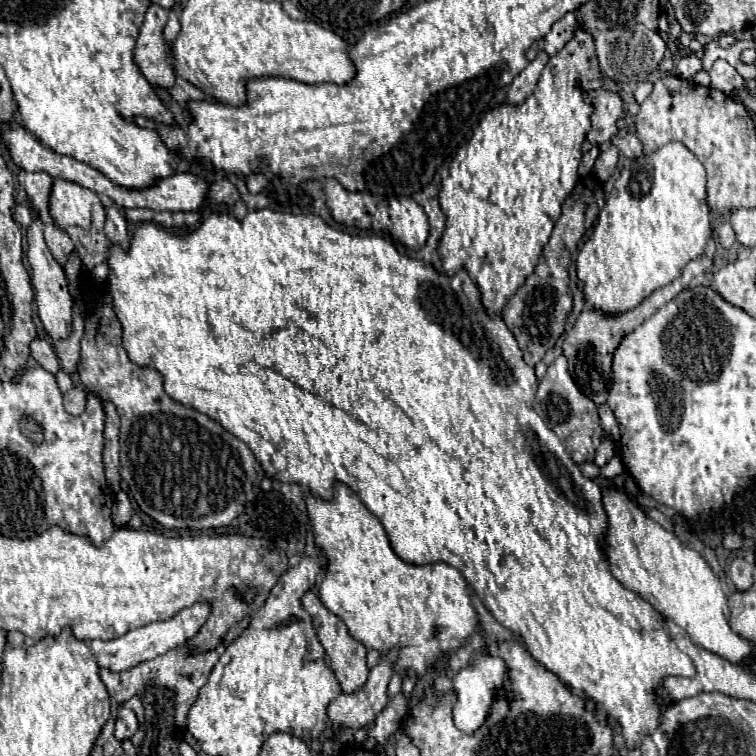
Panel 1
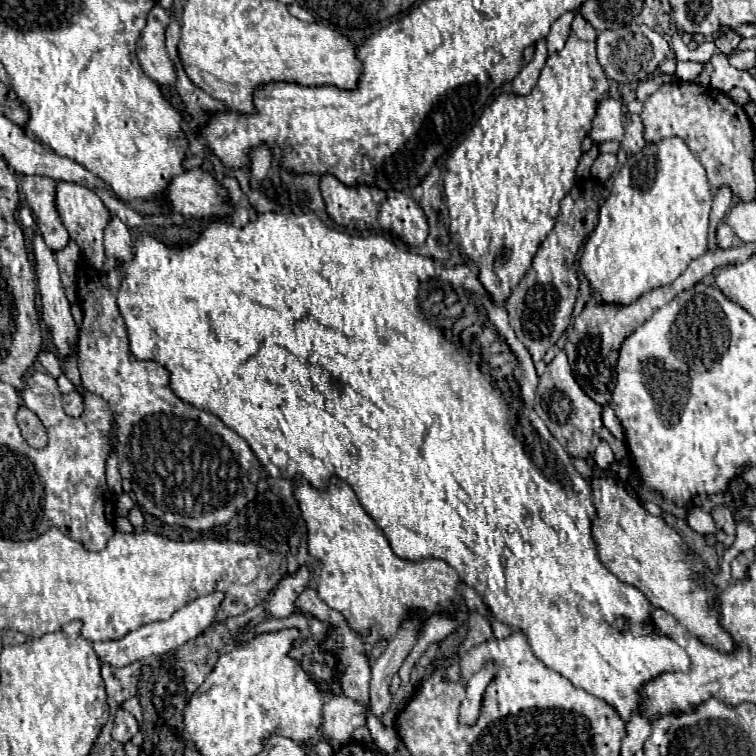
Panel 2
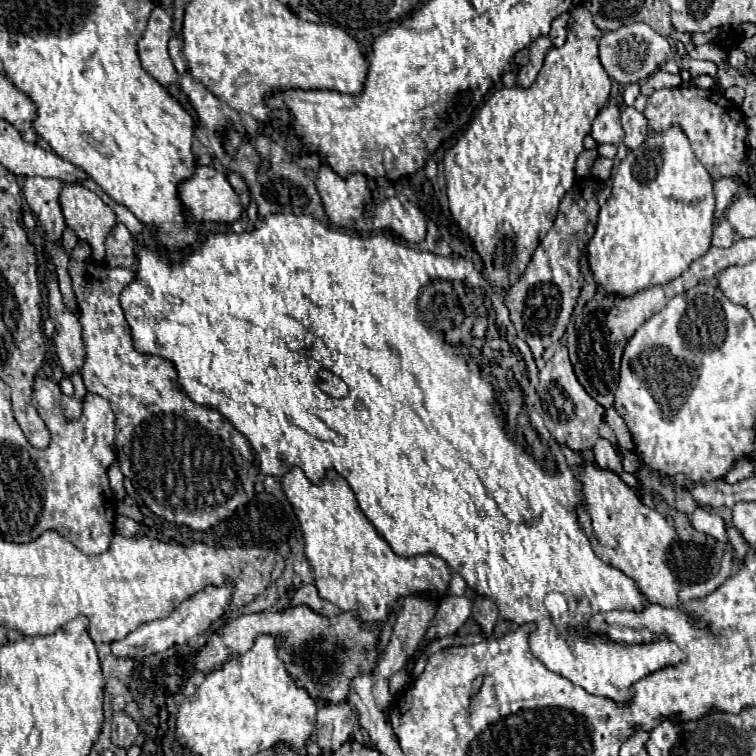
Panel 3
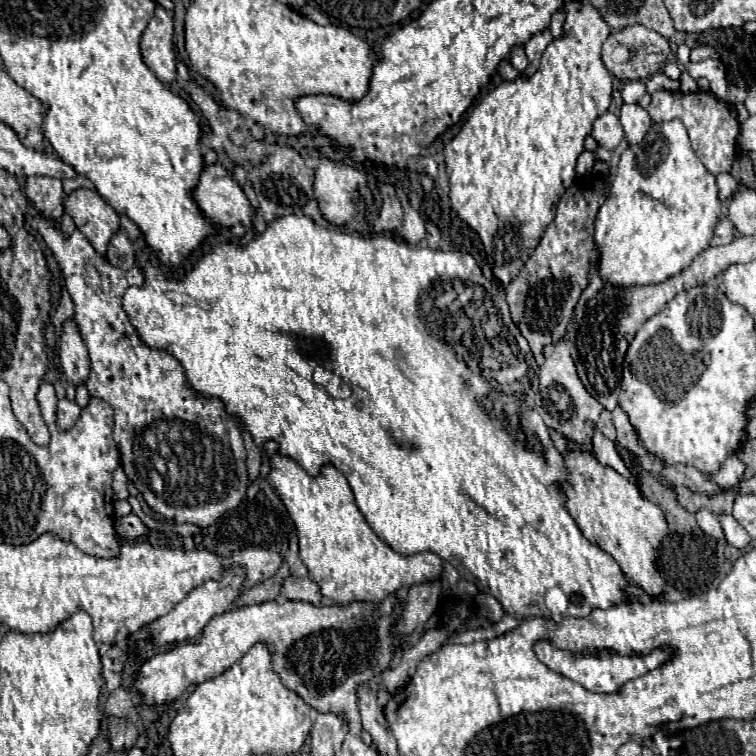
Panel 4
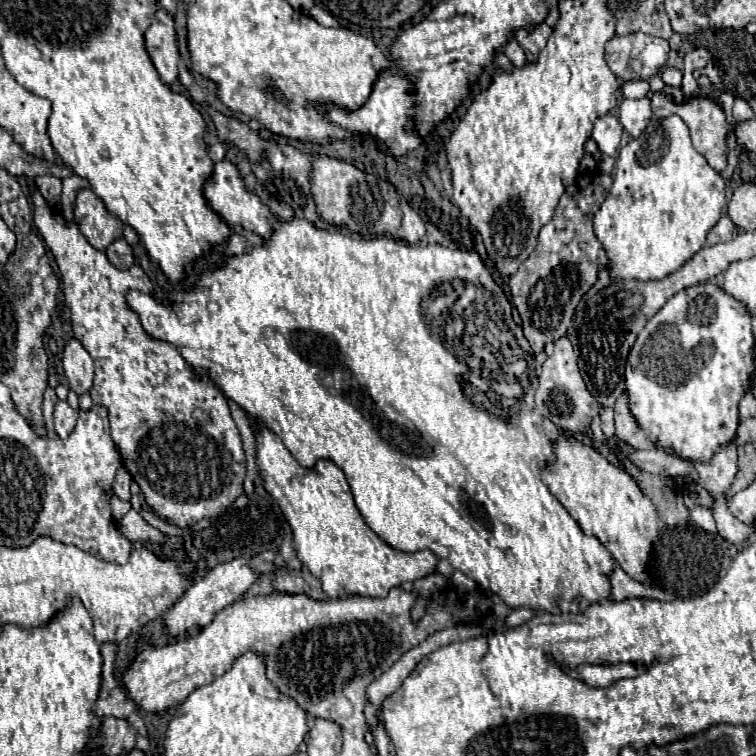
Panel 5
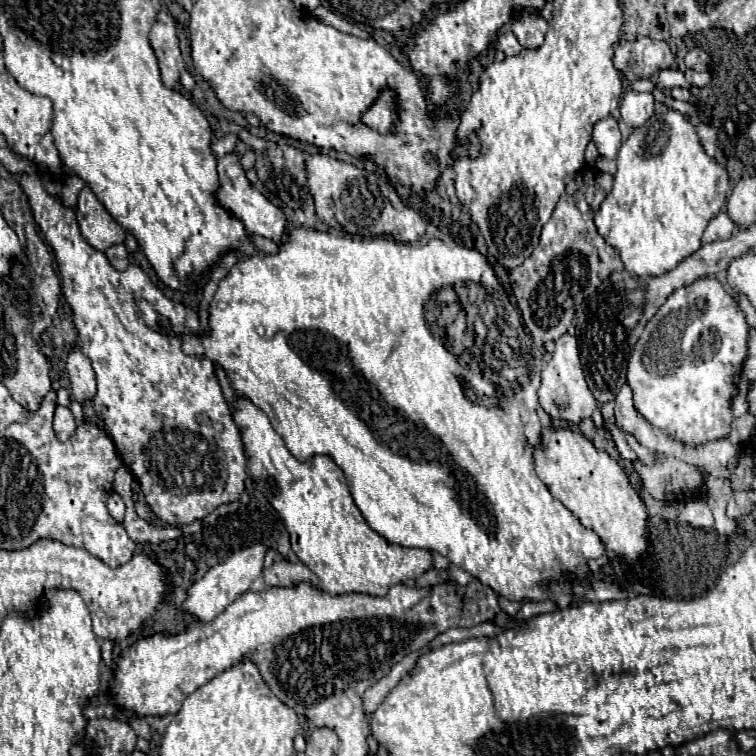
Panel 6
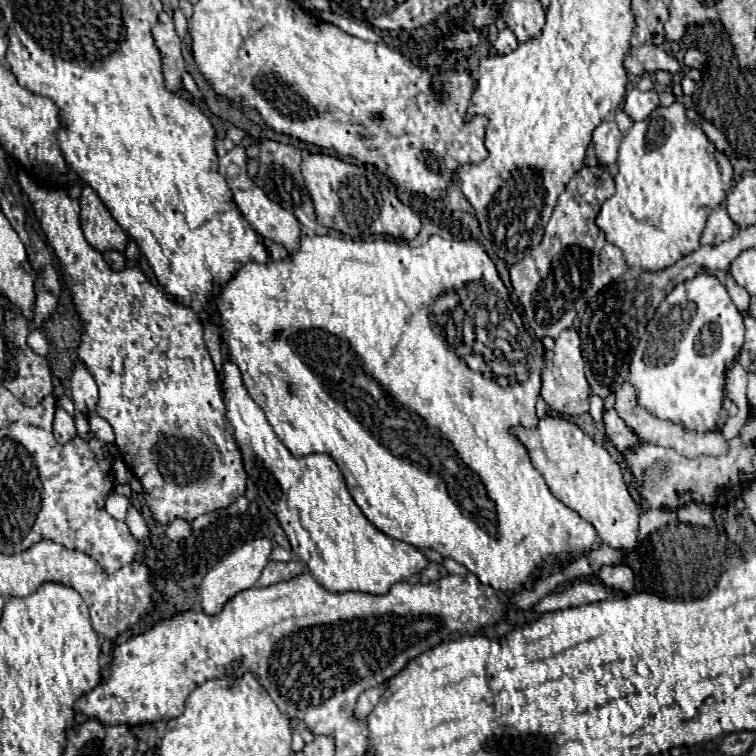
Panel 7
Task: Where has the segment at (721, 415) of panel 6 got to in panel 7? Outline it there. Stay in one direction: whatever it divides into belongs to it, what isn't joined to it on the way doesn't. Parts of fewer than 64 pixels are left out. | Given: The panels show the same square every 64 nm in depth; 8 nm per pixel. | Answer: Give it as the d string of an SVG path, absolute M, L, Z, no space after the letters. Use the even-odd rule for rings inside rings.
M704 270L678 286L682 290L676 292L674 288L674 292L662 300L654 318L648 322L648 336L640 338L638 348L632 356L628 382L638 388L638 402L658 418L680 422L682 426L692 430L720 430L726 420L726 414L722 410L724 372L732 366L736 354L744 344L742 314L734 306L724 284Z

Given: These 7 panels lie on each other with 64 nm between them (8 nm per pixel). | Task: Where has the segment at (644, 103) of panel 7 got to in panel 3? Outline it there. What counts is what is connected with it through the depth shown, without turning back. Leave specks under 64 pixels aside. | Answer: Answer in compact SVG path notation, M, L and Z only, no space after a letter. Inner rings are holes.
M626 106L622 110L622 128L624 128L624 144L632 150L638 148L648 134L648 120L642 112Z

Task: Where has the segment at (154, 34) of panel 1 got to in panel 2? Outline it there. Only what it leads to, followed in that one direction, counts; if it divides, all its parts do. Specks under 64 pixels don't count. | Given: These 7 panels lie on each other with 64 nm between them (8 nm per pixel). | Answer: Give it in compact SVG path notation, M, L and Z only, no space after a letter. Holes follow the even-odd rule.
M154 6L148 14L146 28L138 40L138 60L148 78L160 86L170 86L176 82L176 70L170 62L164 46L164 32L170 24L170 14L162 6Z

